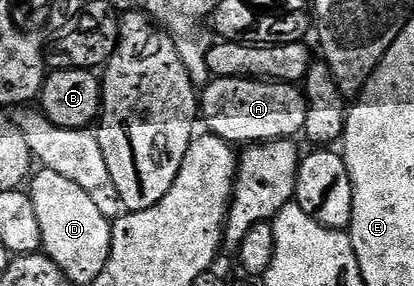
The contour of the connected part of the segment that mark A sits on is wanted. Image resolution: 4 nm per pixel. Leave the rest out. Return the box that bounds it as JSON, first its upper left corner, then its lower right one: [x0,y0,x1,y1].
[198,77,308,144]

